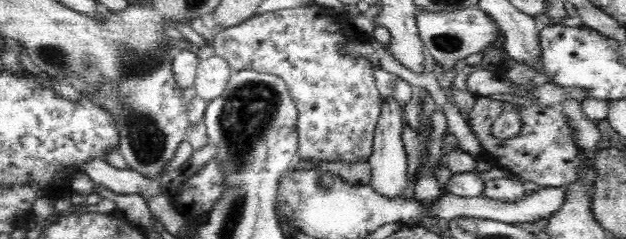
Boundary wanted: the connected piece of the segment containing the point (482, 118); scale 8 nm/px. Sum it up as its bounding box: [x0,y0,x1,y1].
[466,94,598,188]

